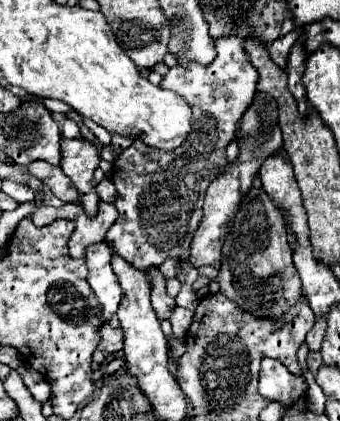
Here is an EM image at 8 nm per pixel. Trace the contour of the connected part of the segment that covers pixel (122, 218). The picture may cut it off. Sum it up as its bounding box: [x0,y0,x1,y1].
[105,36,259,272]

